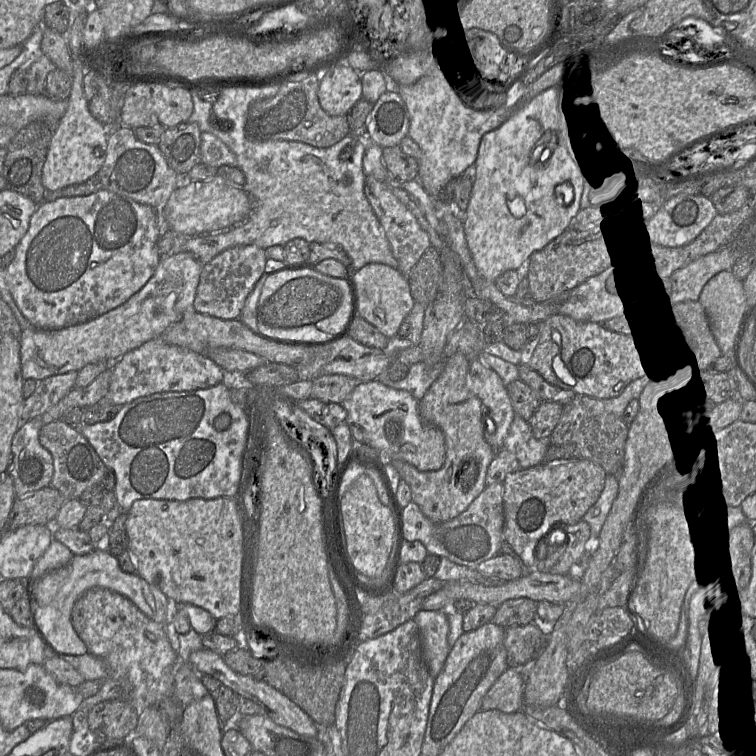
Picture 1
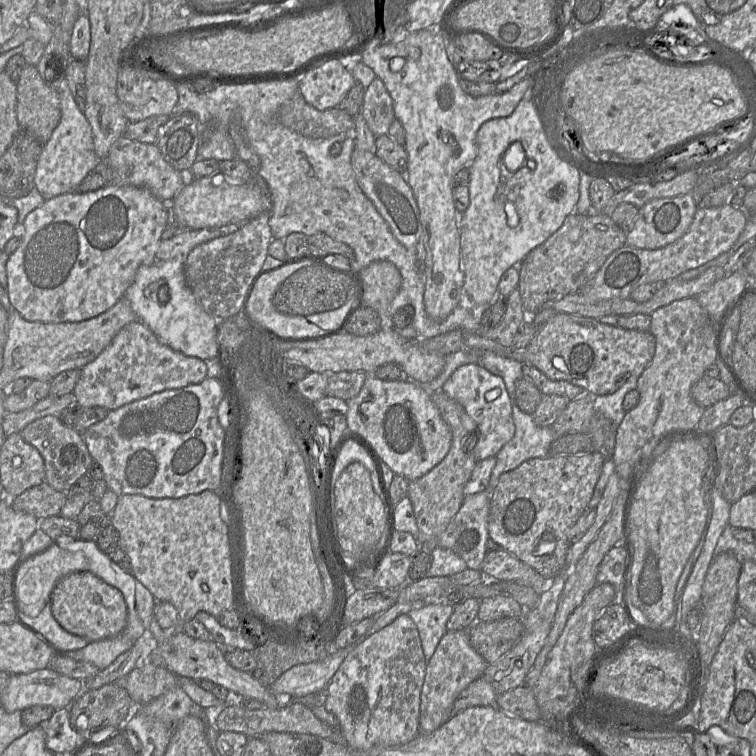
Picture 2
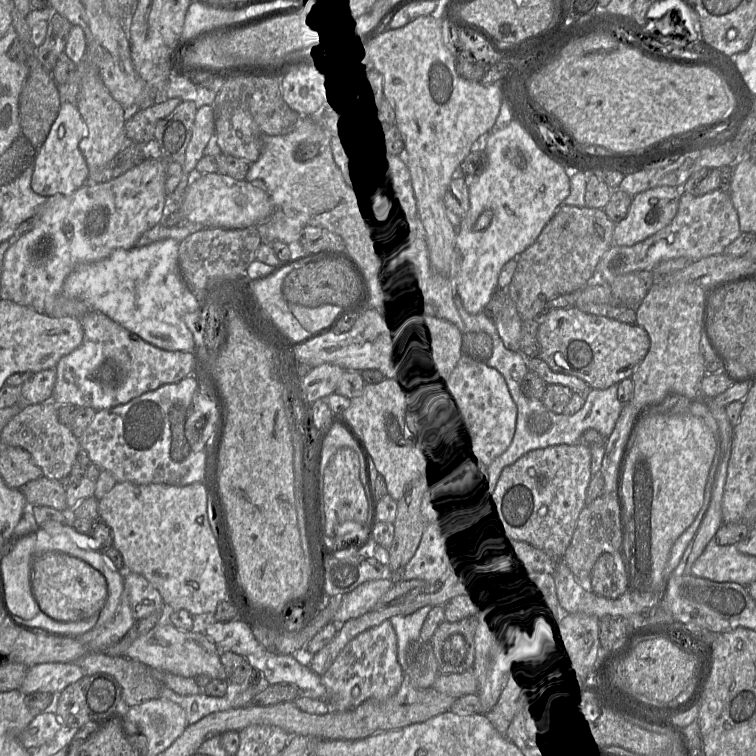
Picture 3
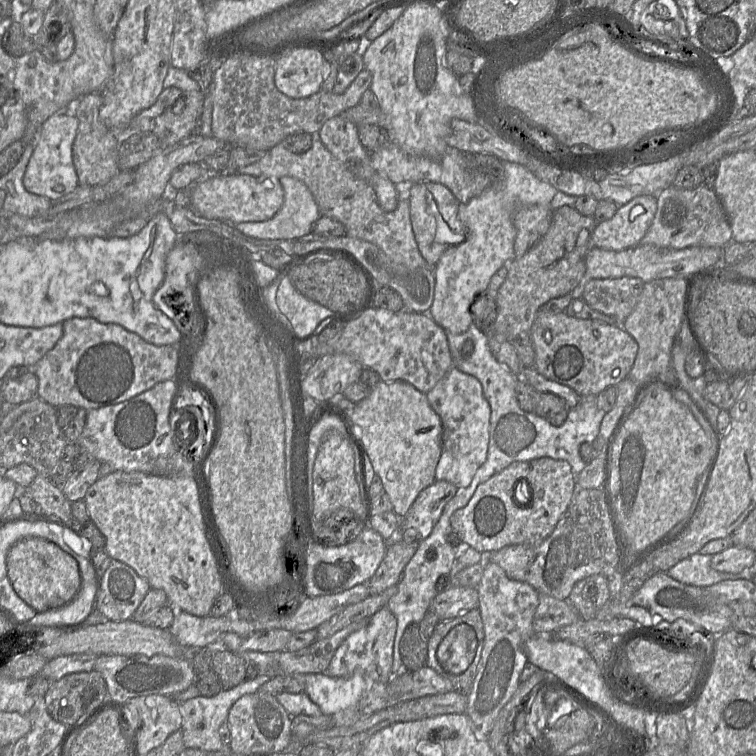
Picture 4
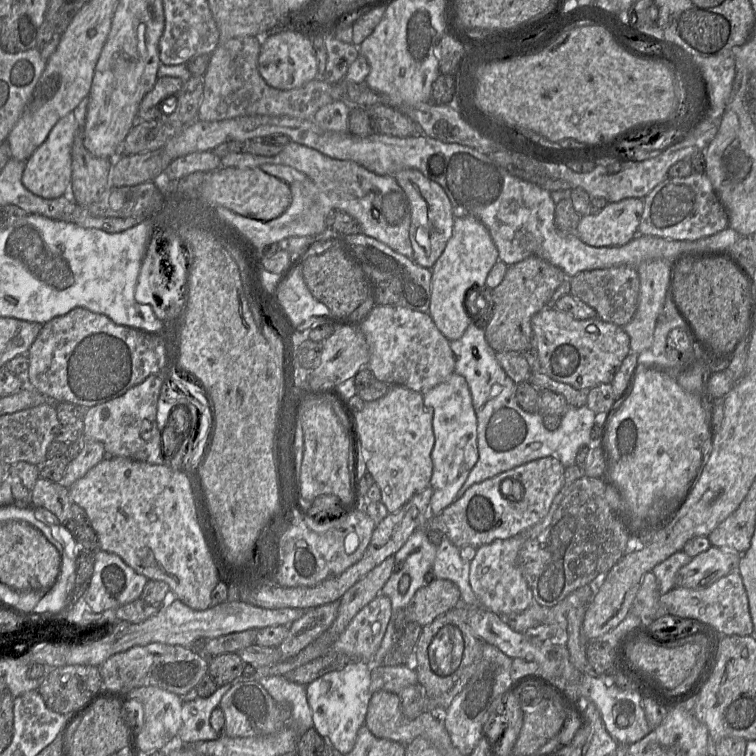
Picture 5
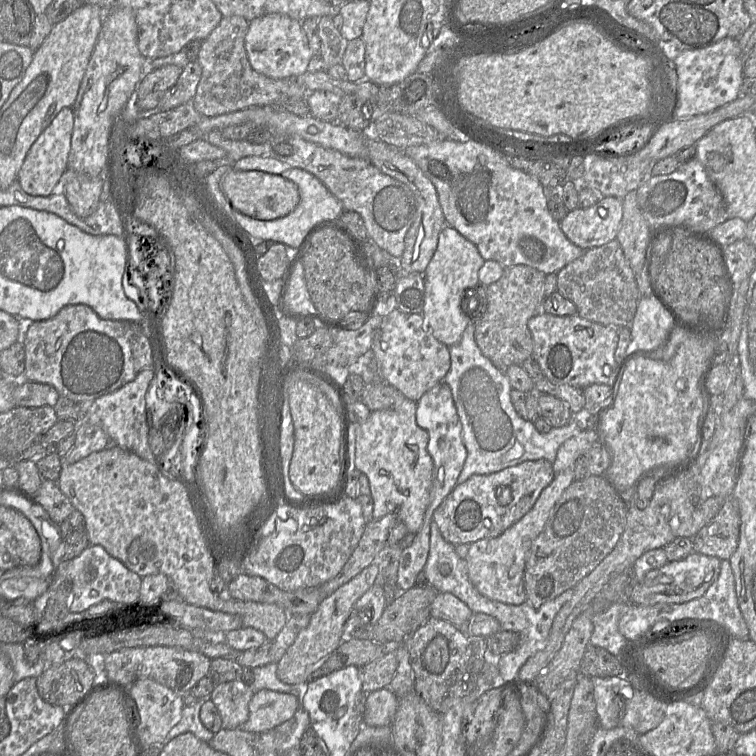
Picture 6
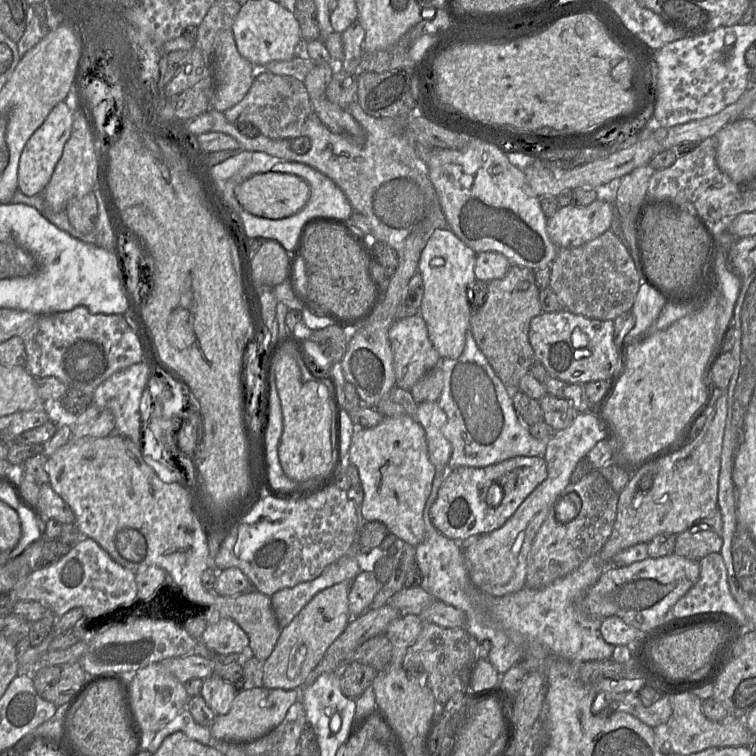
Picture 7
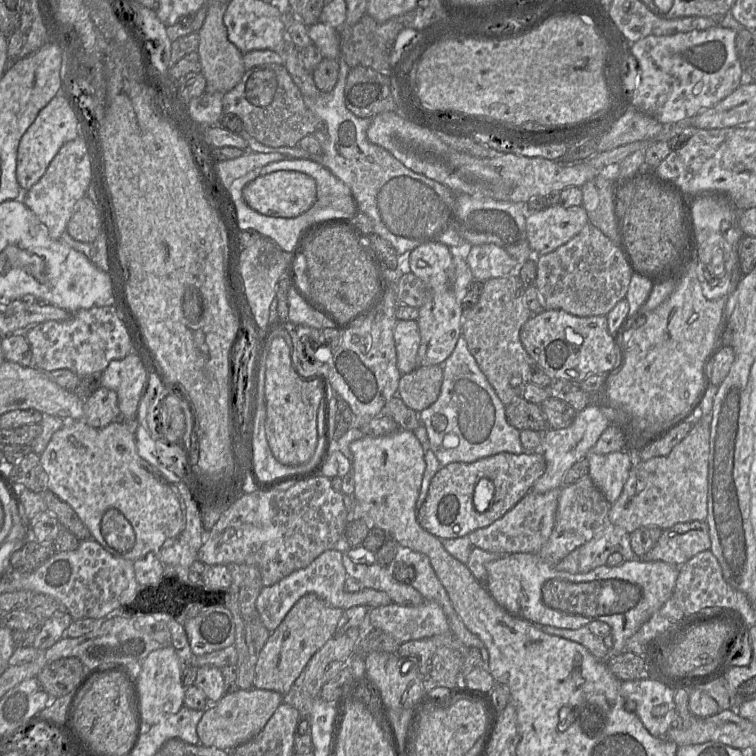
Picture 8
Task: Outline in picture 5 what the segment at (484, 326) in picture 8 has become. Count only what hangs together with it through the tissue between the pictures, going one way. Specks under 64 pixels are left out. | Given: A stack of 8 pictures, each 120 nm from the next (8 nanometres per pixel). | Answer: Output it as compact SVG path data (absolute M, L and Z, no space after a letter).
M530 256L508 266L502 282L492 289L494 310L490 322L484 329L490 347L496 353L523 353L534 346L532 317L551 304L553 294L566 279L568 278L562 269L537 256Z

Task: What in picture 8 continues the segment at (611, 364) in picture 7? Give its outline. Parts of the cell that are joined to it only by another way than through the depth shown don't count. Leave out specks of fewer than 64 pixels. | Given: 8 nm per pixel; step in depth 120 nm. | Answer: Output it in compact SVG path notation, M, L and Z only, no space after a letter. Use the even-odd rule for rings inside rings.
M546 309L533 314L521 328L520 340L533 363L538 364L549 377L553 380L566 380L578 384L592 375L604 375L605 377L616 367L620 352L615 337L609 332L606 316L575 316L557 309ZM567 328L572 328L583 337L580 345L575 345L567 339Z

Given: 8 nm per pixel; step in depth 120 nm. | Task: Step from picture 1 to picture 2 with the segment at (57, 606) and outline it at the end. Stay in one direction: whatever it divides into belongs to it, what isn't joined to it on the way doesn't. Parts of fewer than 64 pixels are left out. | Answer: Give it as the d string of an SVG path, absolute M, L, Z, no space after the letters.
M53 543L46 550L31 556L13 571L14 600L18 611L18 621L30 626L39 636L47 641L57 653L79 650L88 645L89 641L66 631L54 618L49 600L56 584L65 576L80 571L90 571L107 584L117 588L125 599L128 614L135 613L147 630L153 619L153 610L156 599L153 594L136 578L131 571L122 570L114 565L107 554L102 552L98 545L75 547L75 551L66 550Z

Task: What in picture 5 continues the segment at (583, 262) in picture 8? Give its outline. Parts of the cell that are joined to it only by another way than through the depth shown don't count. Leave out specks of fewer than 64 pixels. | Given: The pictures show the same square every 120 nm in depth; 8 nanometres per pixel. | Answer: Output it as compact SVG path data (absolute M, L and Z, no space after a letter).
M620 265L579 272L569 279L570 295L597 312L597 317L623 327L633 318L639 299L640 279L635 267Z

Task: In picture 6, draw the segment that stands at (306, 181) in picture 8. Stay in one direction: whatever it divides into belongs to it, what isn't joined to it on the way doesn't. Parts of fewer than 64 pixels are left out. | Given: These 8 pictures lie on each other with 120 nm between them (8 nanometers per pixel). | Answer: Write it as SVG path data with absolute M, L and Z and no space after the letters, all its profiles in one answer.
M232 169L221 179L220 188L235 209L253 219L262 221L285 217L300 203L300 192L294 182L282 175L262 171Z

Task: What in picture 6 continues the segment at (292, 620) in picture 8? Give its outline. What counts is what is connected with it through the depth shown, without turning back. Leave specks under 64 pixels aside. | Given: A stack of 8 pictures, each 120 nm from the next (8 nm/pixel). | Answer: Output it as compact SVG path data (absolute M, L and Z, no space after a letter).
M370 564L319 603L309 624L299 632L293 644L277 663L276 674L280 681L293 686L307 684L311 672L341 644L343 627L354 604L375 583L378 572L378 565Z

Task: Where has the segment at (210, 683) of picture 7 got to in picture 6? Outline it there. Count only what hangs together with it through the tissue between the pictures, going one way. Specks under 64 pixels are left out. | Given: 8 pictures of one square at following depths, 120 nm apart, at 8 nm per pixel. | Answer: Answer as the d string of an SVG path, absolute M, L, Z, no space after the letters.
M240 680L214 687L210 699L220 713L223 729L236 729L246 722L249 715L248 705L254 692L250 685Z

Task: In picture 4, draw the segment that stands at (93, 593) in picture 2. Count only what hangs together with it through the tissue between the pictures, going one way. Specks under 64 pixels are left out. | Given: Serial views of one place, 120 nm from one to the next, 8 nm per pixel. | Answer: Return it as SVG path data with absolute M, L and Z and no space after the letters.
M42 538L17 541L8 551L6 571L16 594L36 612L62 607L71 602L81 586L78 562L54 542Z

